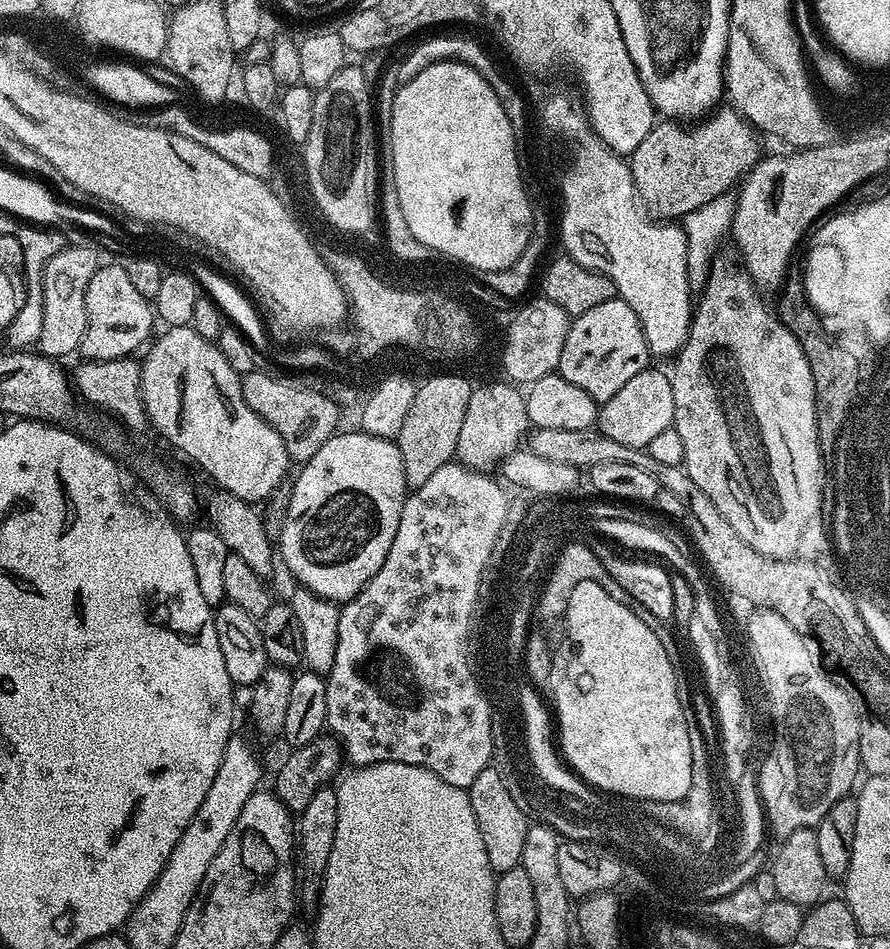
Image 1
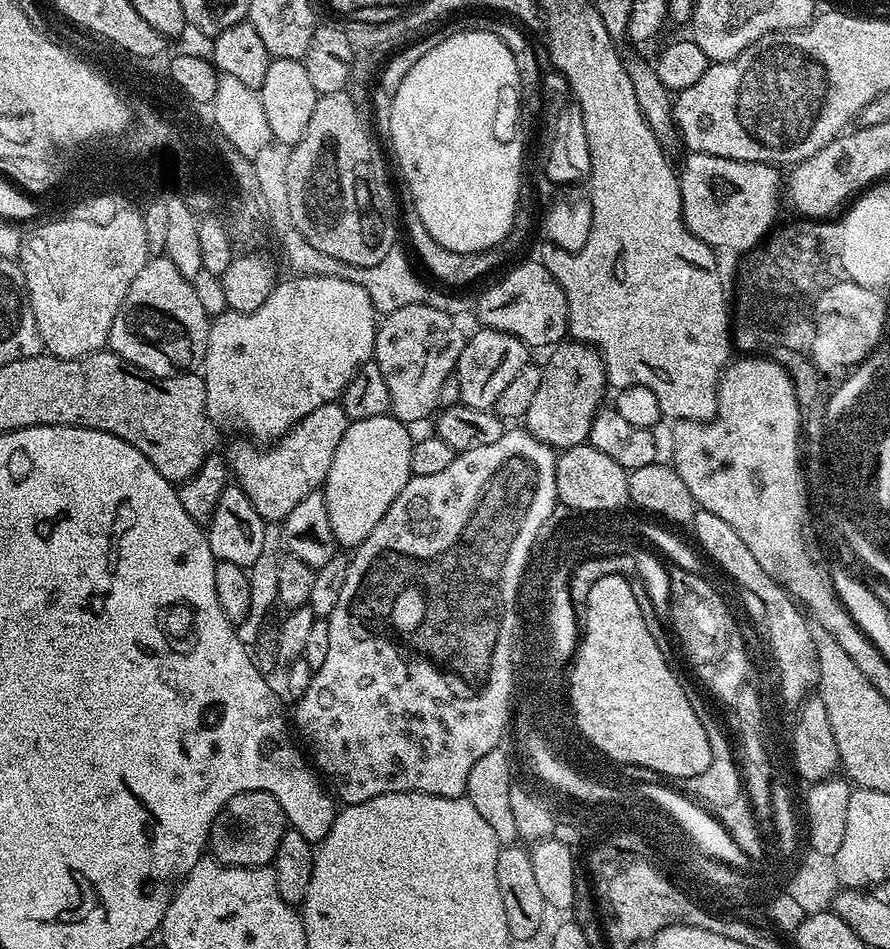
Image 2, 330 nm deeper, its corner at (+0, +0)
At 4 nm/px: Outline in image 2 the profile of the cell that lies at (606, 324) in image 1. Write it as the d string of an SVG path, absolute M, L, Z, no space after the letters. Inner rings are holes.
M561 342L547 356L548 361L542 364L542 382L530 402L530 410L526 410L522 418L522 424L531 436L554 450L573 448L587 441L596 413L605 403L604 388L609 387L609 382L604 357L593 345L579 342Z

